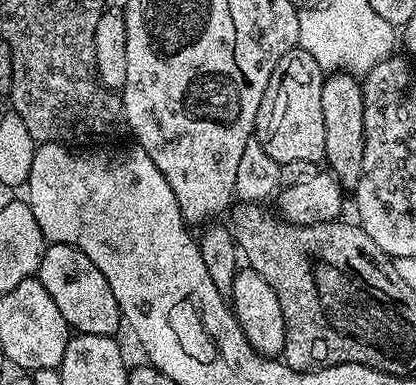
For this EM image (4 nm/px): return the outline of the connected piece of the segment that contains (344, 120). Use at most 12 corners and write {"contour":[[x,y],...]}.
{"contour":[[322,80],[324,160],[344,189],[364,169],[362,84]]}

